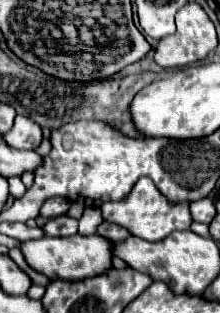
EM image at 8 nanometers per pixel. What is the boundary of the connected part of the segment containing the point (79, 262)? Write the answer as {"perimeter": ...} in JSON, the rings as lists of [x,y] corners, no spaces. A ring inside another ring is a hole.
{"perimeter":[[[73,235],[73,237],[43,237],[35,241],[23,243],[21,251],[27,259],[27,263],[47,275],[49,279],[67,279],[67,281],[79,281],[85,277],[95,277],[107,269],[111,269],[111,257],[113,257],[113,243],[101,235]]]}

